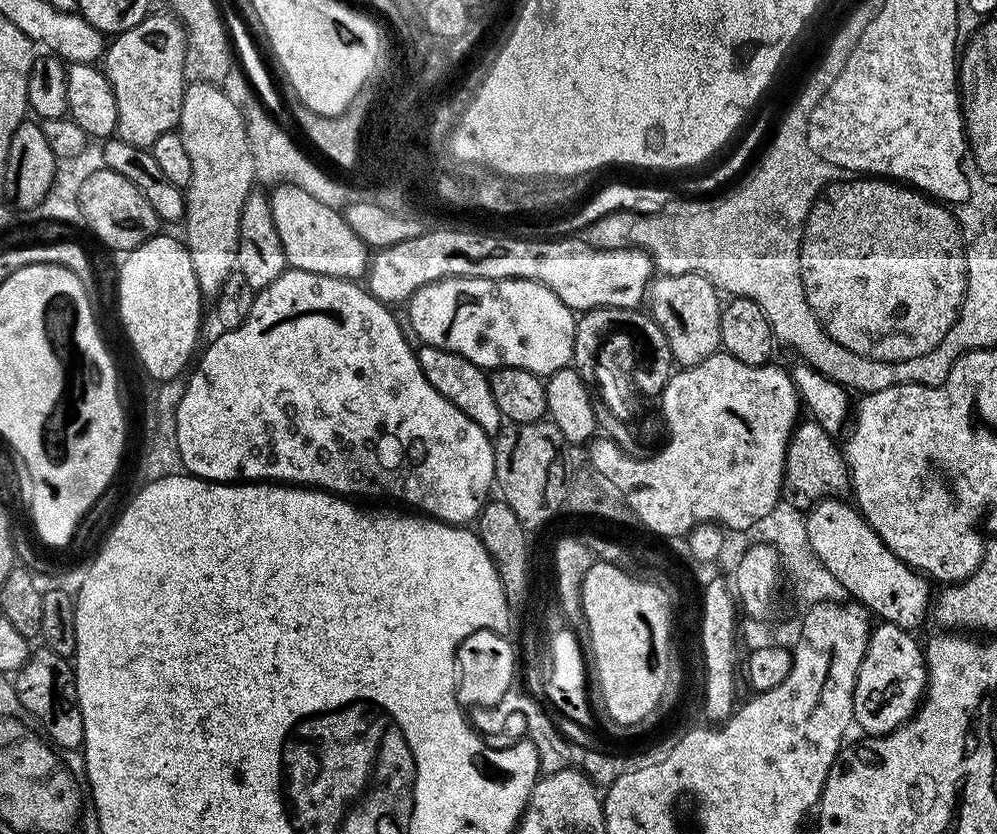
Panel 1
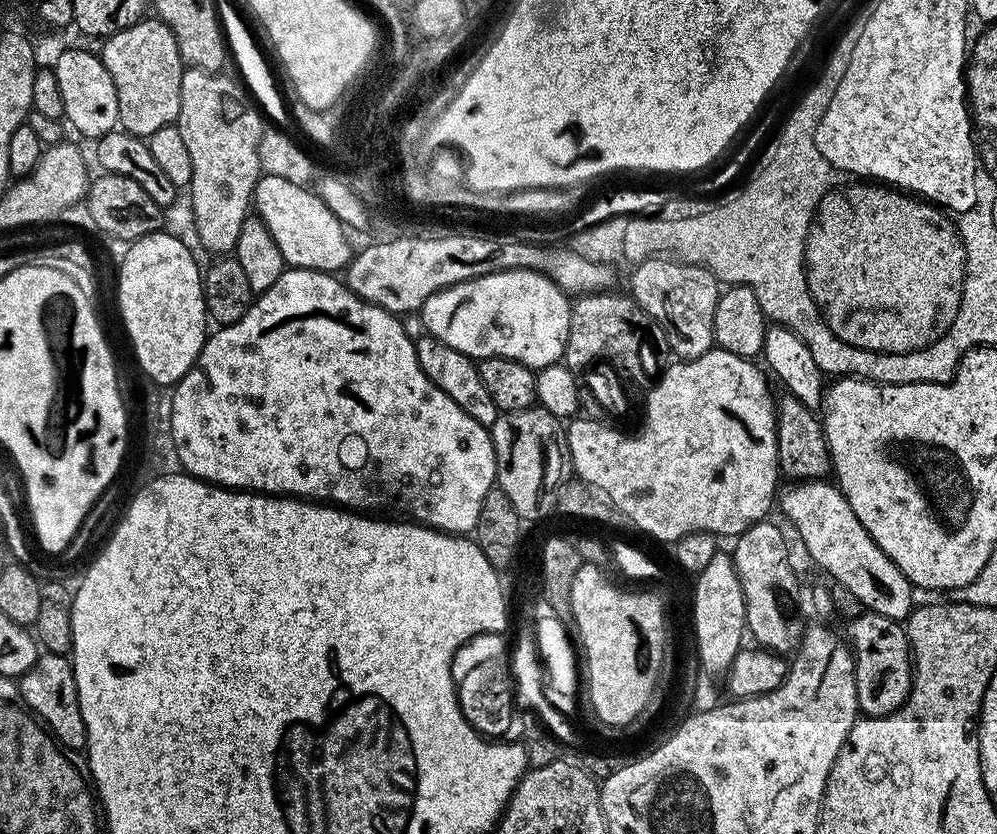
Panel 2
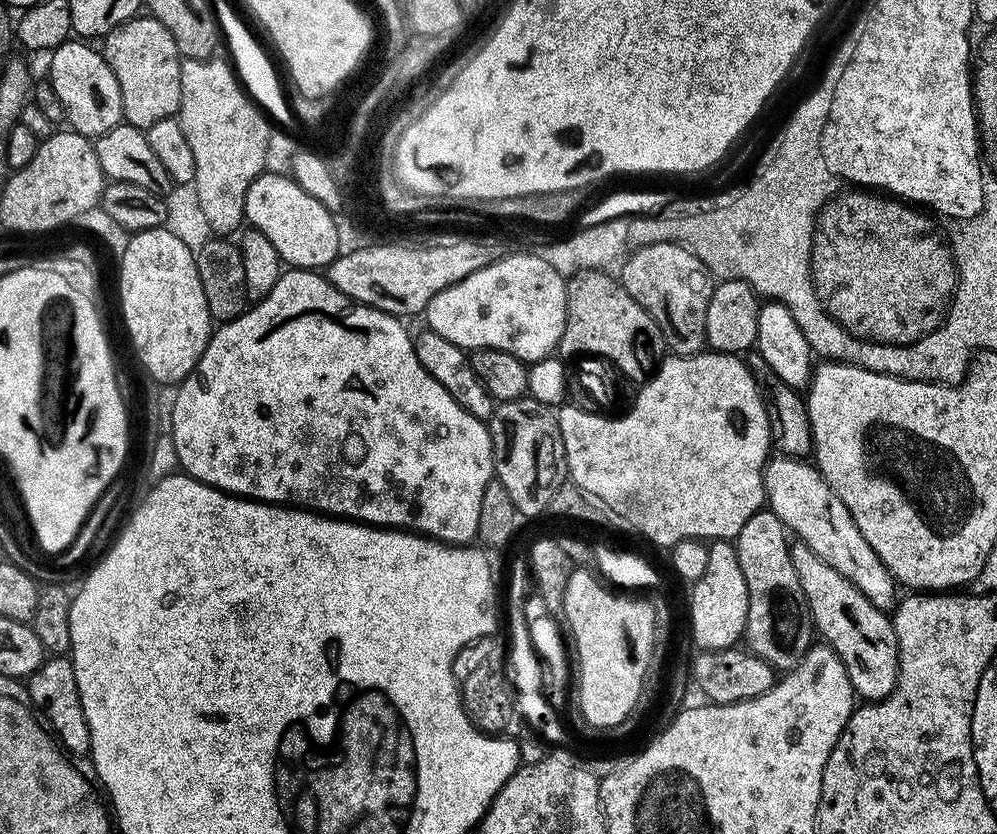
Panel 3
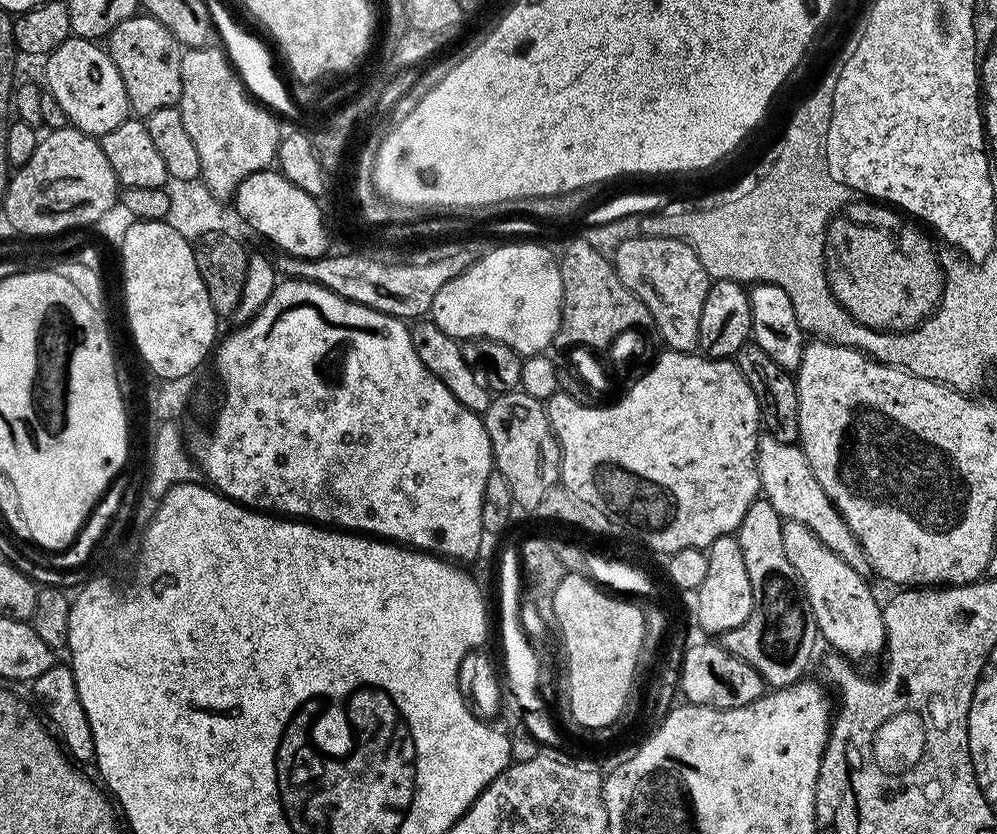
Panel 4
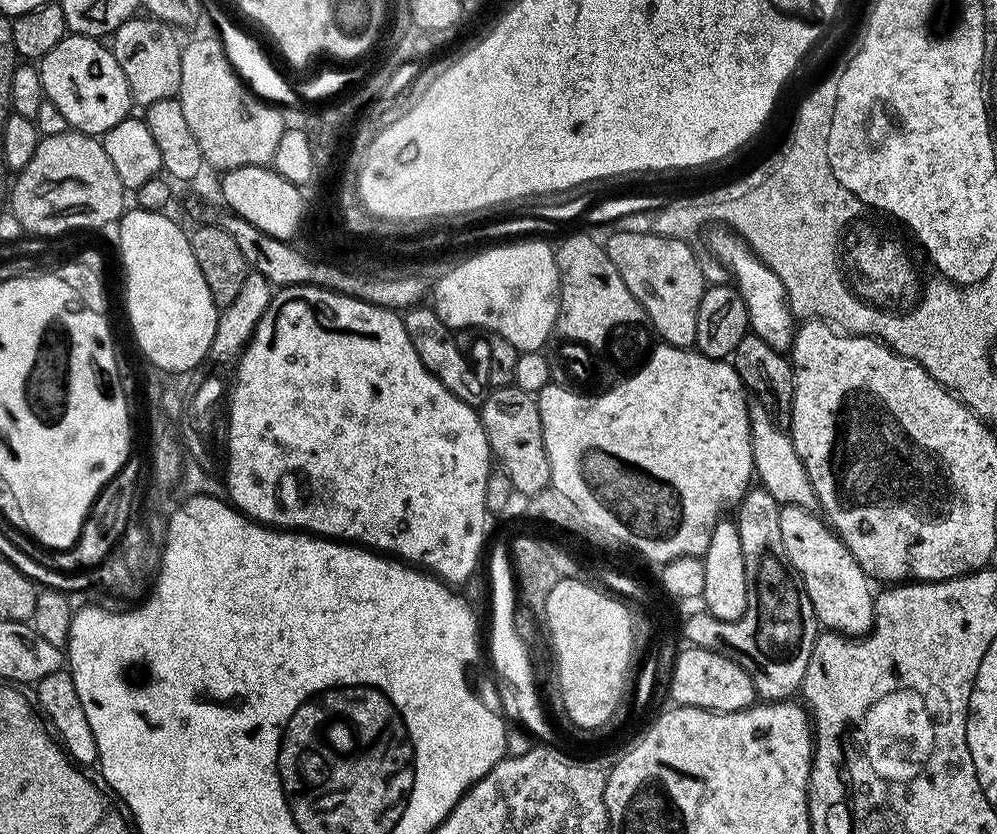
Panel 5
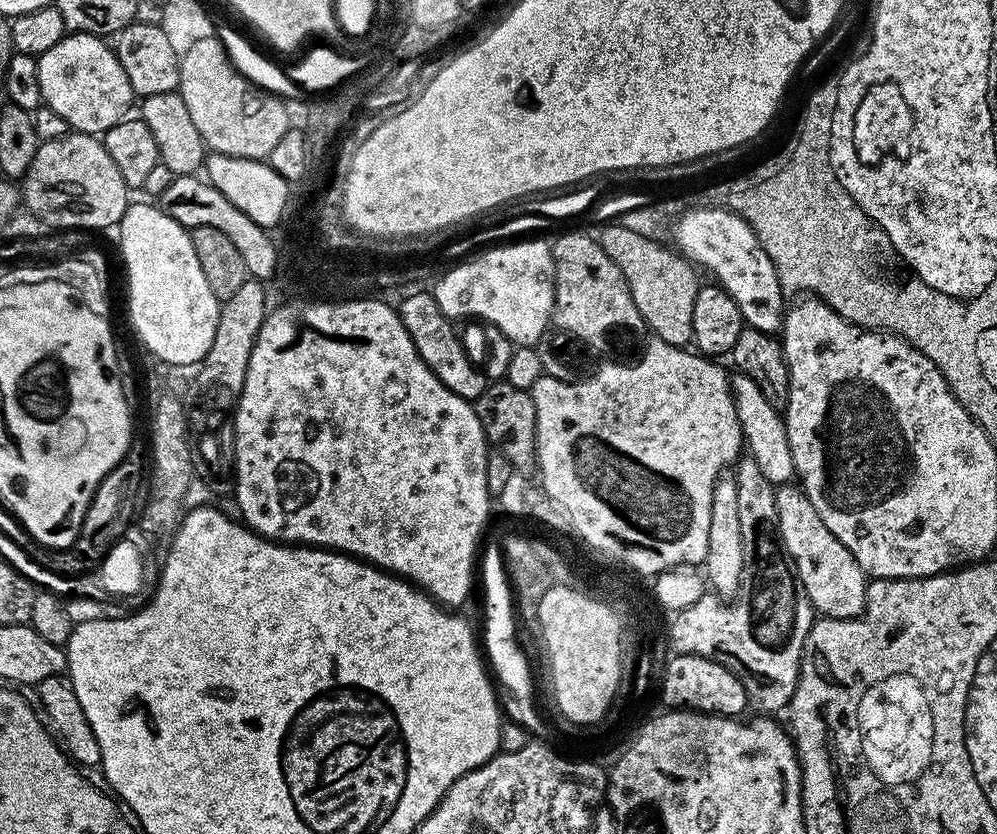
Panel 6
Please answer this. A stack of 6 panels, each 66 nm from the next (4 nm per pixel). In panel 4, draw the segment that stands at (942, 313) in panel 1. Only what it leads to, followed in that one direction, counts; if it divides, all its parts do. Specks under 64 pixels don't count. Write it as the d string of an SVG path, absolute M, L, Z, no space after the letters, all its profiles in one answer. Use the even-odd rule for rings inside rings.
M860 200L860 208L848 208L848 212L844 212L844 216L840 216L840 220L836 220L836 224L832 224L832 236L828 236L828 241L824 244L824 272L832 272L832 280L828 285L834 298L853 318L862 322L862 326L870 326L880 332L909 331L923 320L927 320L942 300L948 300L950 293L944 289L946 278L942 266L947 265L949 260L949 252L936 252L936 248L932 248L932 244L928 244L928 240L924 240L924 236L920 236L920 232L916 232L916 228L908 228L908 224L904 224L904 220L896 220L896 216L892 216L892 212L884 212L884 208L877 208L873 202L868 200Z

